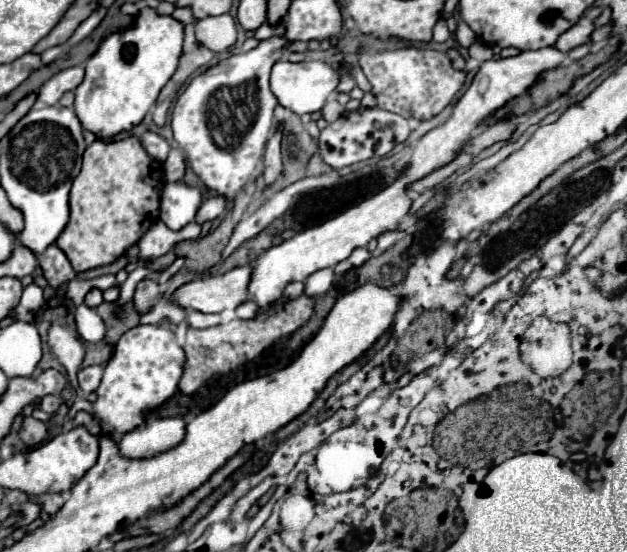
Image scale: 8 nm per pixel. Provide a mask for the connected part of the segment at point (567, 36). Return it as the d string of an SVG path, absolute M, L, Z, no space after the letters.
M582 17L572 29L568 29L564 35L560 35L560 39L558 39L558 43L556 43L556 49L568 53L568 51L572 51L574 47L580 47L580 45L588 43L594 29L596 29L594 19Z

